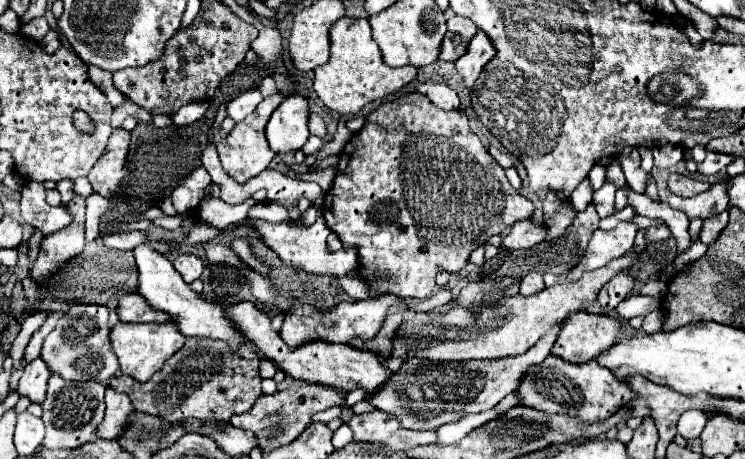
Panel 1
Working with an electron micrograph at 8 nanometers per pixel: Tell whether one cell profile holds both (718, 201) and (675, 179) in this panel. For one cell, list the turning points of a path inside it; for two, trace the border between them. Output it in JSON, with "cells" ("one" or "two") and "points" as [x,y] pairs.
{"cells":"two","points":[[672,196],[692,198],[693,196],[696,196],[697,194],[700,194],[701,192],[708,190],[711,187],[711,184]]}

